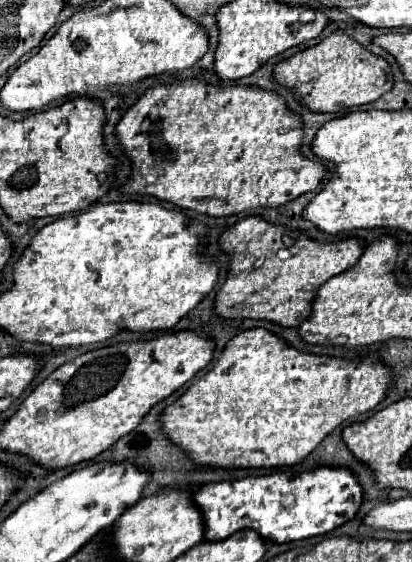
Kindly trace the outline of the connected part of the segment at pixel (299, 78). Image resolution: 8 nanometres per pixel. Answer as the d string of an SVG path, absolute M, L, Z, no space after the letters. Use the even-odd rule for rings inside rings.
M336 30L322 42L284 58L274 68L274 78L288 88L295 82L293 89L301 105L314 112L344 112L352 106L370 104L394 88L394 72L390 64L358 44L344 30Z

